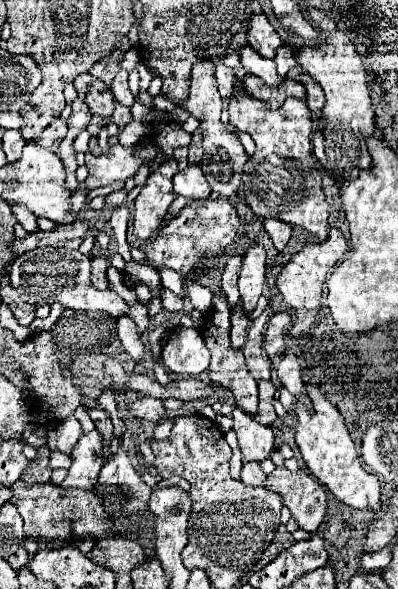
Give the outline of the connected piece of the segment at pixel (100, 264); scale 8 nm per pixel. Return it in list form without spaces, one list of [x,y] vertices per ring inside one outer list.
[[[104,256],[92,258],[92,284],[101,290],[108,288],[108,278],[106,278],[106,268],[109,267],[109,261]]]

